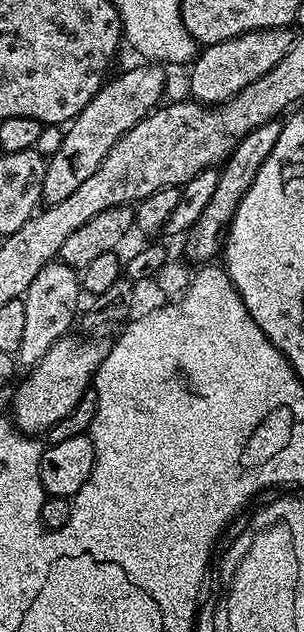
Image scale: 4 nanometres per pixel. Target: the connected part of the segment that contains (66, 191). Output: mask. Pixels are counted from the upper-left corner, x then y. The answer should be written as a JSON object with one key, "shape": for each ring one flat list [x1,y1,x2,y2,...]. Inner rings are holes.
{"shape":[[156,63,140,64,144,65,136,65,121,77,113,76,101,85,94,99,86,103,84,110,63,130,65,133,60,146,53,151,52,157,50,153,46,161,43,200,48,205,62,203,62,199,69,197,85,179,90,179,90,175,102,167,102,159,106,159,110,147,114,147,114,143,118,143,118,139,122,139,130,127,134,127,161,104,164,73,160,69,163,68]]}

